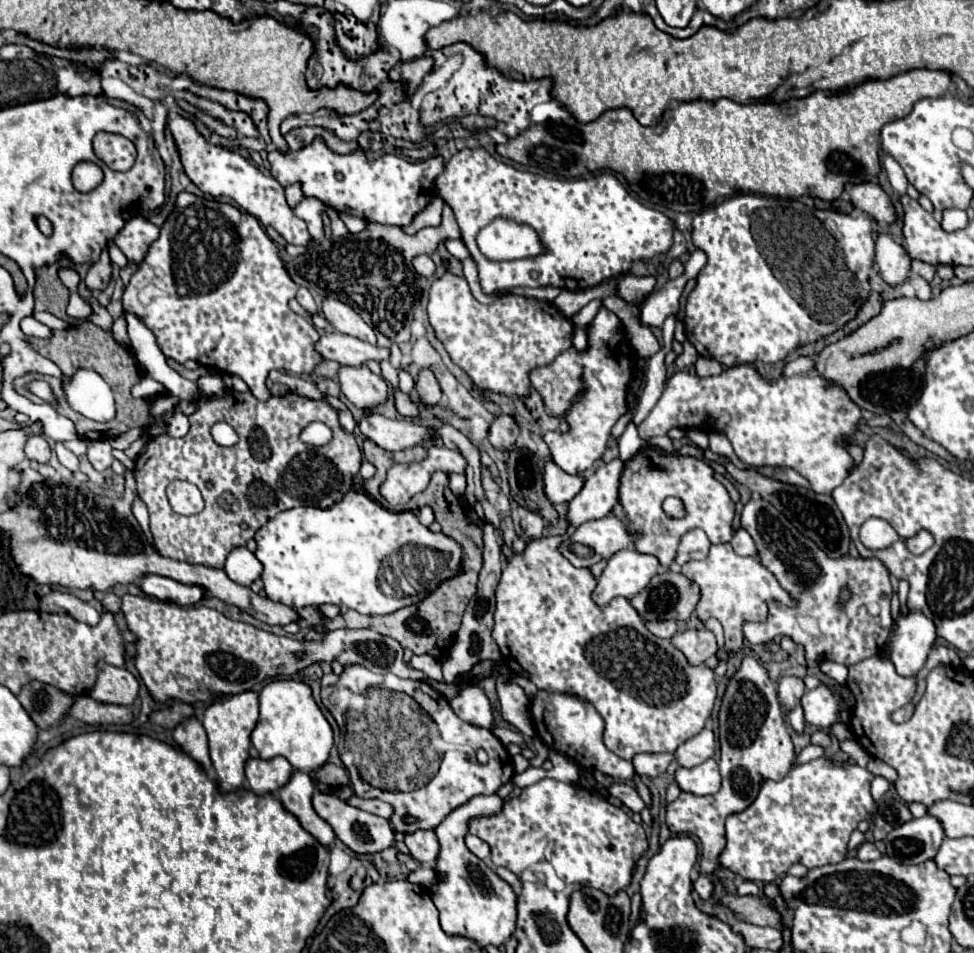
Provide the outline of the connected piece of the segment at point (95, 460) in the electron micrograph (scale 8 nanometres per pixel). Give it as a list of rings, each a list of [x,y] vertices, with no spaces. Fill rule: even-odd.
[[[95,441],[87,445],[87,457],[89,463],[93,465],[95,471],[105,471],[111,467],[113,463],[113,455],[111,455],[111,445],[109,441]]]

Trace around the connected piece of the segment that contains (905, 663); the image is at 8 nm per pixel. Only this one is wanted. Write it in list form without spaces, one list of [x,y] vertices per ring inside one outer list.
[[[917,611],[897,619],[897,629],[891,635],[891,663],[897,675],[915,677],[937,641],[935,625]]]

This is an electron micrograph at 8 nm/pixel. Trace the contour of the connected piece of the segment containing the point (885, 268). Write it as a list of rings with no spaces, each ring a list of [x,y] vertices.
[[[879,235],[875,245],[875,263],[879,267],[879,275],[891,287],[897,287],[909,279],[911,257],[905,247],[895,243],[889,235]]]

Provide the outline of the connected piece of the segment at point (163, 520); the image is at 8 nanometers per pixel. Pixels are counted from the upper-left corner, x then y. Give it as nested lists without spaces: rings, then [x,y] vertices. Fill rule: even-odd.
[[[229,391],[225,397],[199,397],[197,411],[189,419],[191,429],[185,437],[175,439],[171,435],[157,435],[147,443],[147,451],[135,461],[135,481],[137,495],[149,511],[149,527],[155,537],[157,551],[163,557],[171,557],[191,565],[223,569],[227,555],[237,547],[245,547],[245,543],[253,539],[255,531],[275,519],[281,511],[293,507],[333,507],[353,487],[353,477],[359,473],[361,467],[361,449],[357,447],[355,437],[351,433],[345,433],[339,425],[337,411],[333,411],[323,401],[313,401],[291,391],[283,397],[269,397],[267,401],[259,401],[251,393],[237,391]],[[217,421],[229,423],[239,433],[239,443],[235,447],[219,447],[213,441],[209,431]],[[313,421],[327,423],[327,427],[333,431],[333,439],[323,447],[311,447],[299,439],[299,433]],[[173,479],[183,479],[199,487],[205,499],[205,509],[199,515],[185,517],[171,509],[165,487]],[[241,523],[247,523],[247,529],[243,529]]]

